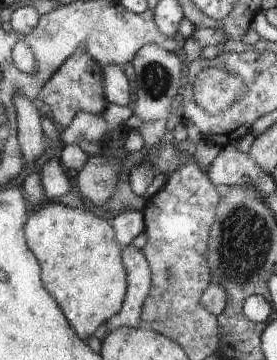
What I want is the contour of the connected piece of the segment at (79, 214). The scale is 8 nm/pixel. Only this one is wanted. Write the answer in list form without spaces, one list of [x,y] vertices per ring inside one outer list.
[[[44,203],[30,211],[23,228],[27,246],[41,268],[43,288],[55,298],[63,316],[83,340],[102,333],[107,320],[121,310],[127,294],[122,247],[115,240],[109,219],[85,208]]]

